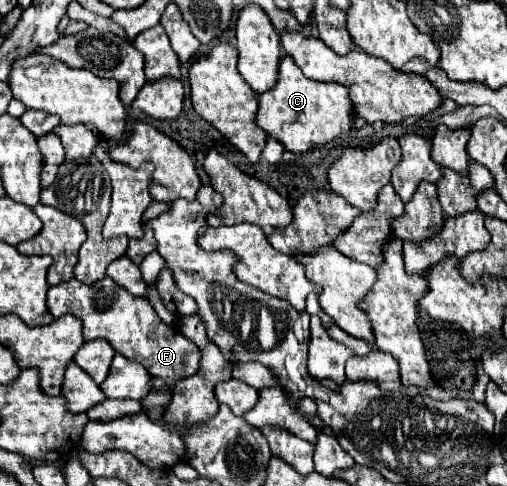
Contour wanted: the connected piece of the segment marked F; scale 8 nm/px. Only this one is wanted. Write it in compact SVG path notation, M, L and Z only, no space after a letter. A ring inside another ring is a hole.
M108 275L104 279L98 279L92 285L84 285L78 279L70 279L64 281L60 285L54 285L48 289L48 311L54 317L72 313L78 319L82 319L84 323L84 339L106 339L120 355L142 363L152 379L160 379L164 381L168 387L172 387L176 381L190 377L198 371L200 367L200 349L196 347L196 343L192 343L190 339L186 339L178 327L170 327L164 321L160 321L160 317L156 315L156 311L152 309L152 305L148 303L146 297L134 297L128 291L124 291L124 287L116 285L116 281L112 281Z

